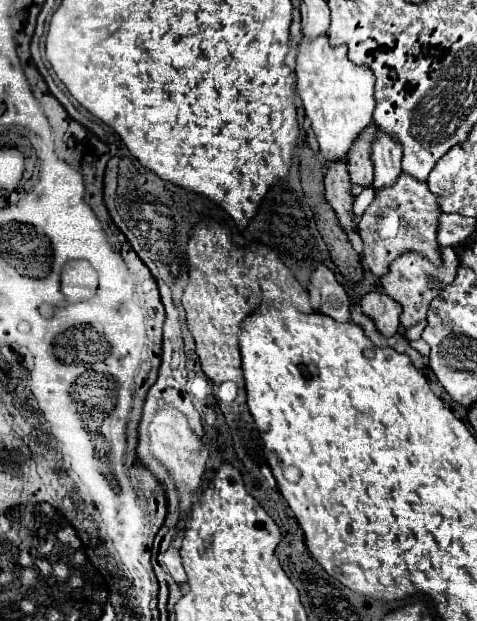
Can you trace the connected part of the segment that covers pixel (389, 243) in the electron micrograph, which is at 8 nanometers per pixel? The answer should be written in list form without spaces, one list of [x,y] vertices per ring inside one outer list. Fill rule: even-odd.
[[[402,173],[394,185],[374,193],[374,201],[358,221],[358,233],[364,241],[364,265],[374,275],[382,277],[384,273],[388,273],[388,265],[404,251],[418,251],[434,265],[442,265],[442,257],[438,251],[440,245],[436,241],[440,213],[442,211],[438,205],[438,197],[428,191],[428,185],[420,183],[408,173]],[[366,247],[370,255],[366,255]]]

